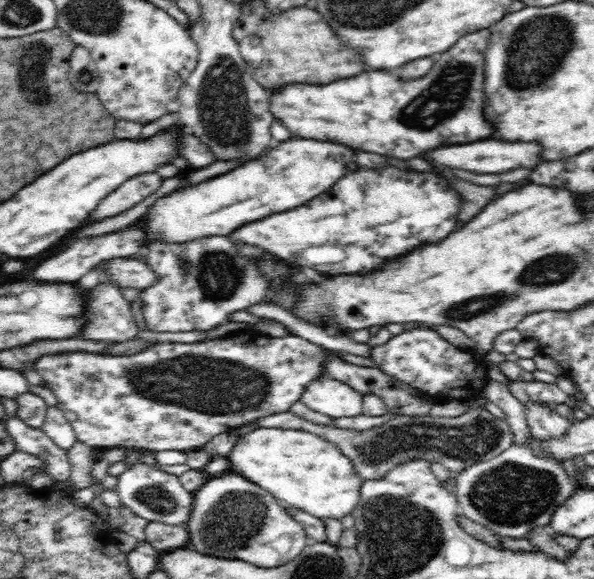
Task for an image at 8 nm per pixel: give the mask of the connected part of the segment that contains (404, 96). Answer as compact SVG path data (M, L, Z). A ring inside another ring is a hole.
M489 29L465 34L421 78L409 80L376 69L329 86L289 84L270 94L269 111L294 131L296 138L343 144L395 158L413 158L443 146L489 140L497 132L495 122L485 116L484 53L489 39Z

